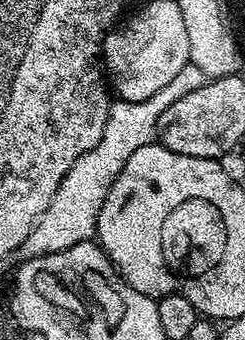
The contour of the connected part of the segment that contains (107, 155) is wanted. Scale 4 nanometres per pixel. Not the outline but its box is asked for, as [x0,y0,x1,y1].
[20,104,157,260]

